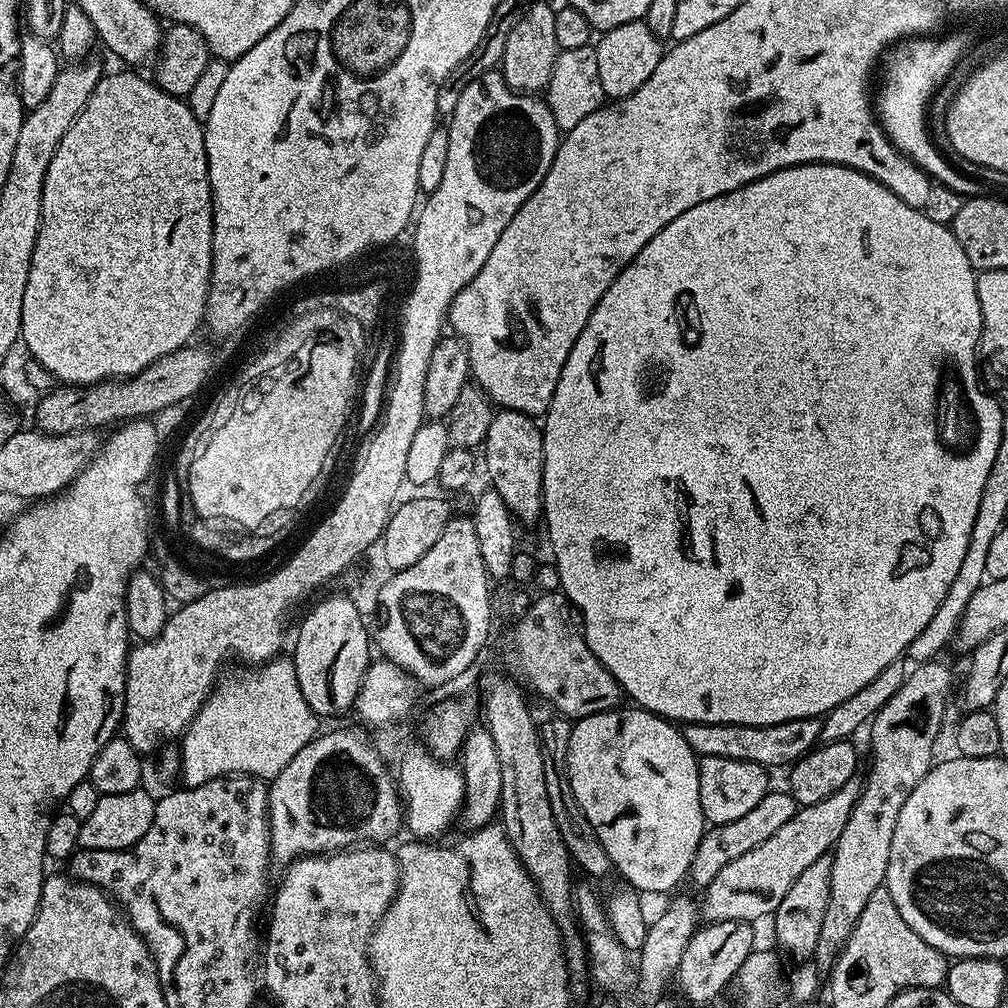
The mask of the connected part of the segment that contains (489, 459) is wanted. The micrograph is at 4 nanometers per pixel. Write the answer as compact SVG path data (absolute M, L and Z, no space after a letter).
M500 408L482 445L482 464L488 467L491 491L502 497L521 525L539 521L544 510L544 434L541 425L532 420L527 412Z

